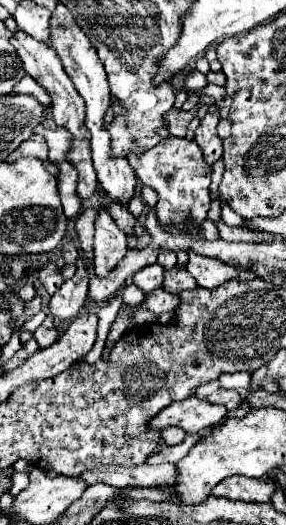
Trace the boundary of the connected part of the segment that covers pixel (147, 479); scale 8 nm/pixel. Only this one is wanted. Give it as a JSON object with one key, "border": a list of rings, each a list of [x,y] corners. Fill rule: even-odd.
{"border":[[[171,463],[163,465],[139,465],[139,467],[97,467],[91,471],[85,471],[81,475],[87,485],[95,485],[99,481],[125,489],[125,487],[173,487],[177,479],[177,467]]]}

